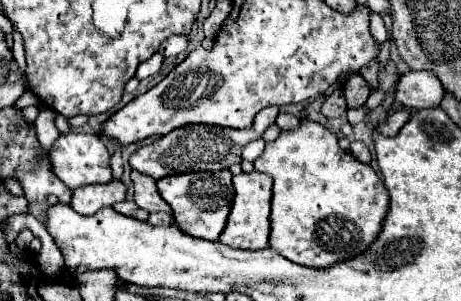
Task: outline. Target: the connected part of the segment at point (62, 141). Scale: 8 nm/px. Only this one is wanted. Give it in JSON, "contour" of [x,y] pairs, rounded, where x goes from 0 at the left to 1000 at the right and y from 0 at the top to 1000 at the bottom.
{"contour":[[[150,439],[150,445],[132,445],[111,498],[106,498],[106,538],[115,551],[119,585],[150,618],[154,631],[171,625],[171,618],[189,618],[189,611],[232,611],[245,598],[241,585],[241,551],[236,551],[236,505],[228,492],[228,478],[219,472],[219,458],[210,445],[180,445],[180,439]]]}

